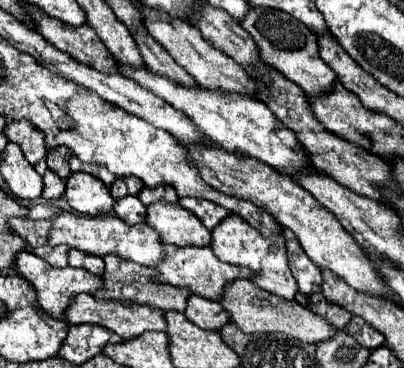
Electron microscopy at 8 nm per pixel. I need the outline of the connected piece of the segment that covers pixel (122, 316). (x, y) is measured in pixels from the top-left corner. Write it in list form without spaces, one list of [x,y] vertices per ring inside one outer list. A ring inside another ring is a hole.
[[[79,293],[73,303],[67,307],[65,311],[65,319],[69,325],[79,325],[79,323],[95,323],[101,327],[111,329],[113,333],[117,333],[121,339],[133,339],[137,335],[141,335],[143,331],[149,329],[159,329],[165,331],[165,319],[163,319],[163,311],[155,309],[155,307],[143,307],[143,305],[135,305],[135,303],[119,303],[119,301],[105,301],[105,299],[93,299],[87,293]]]

